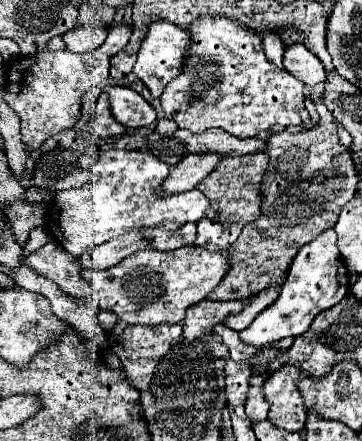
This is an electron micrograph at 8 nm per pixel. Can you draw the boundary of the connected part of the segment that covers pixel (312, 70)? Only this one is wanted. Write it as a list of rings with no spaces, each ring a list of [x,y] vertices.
[[[302,43],[284,47],[284,69],[298,75],[298,79],[302,79],[308,87],[314,87],[326,79],[320,59],[316,59],[316,55],[312,55],[312,51]]]

